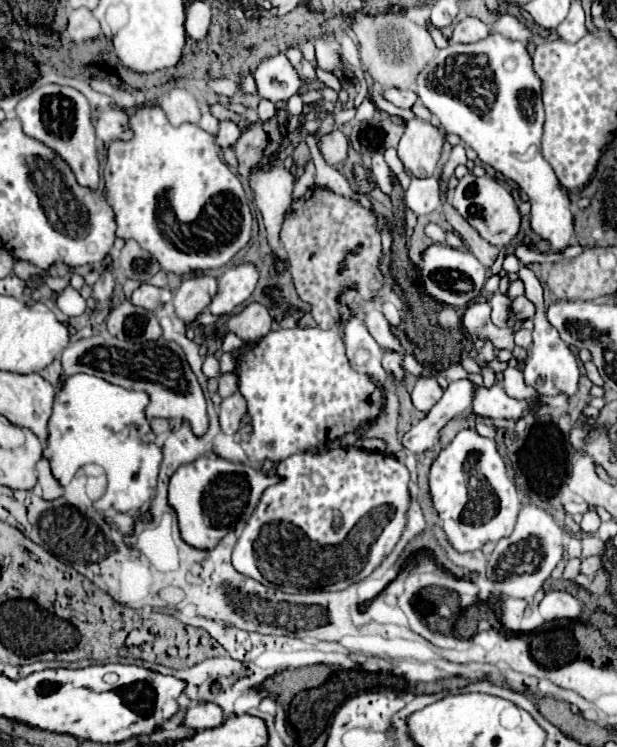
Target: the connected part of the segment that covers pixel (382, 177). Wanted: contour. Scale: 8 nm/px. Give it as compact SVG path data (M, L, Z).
M374 154L374 158L372 158L372 174L374 174L376 184L380 186L380 190L390 196L390 192L394 188L394 174L392 174L392 170L386 164L382 154Z

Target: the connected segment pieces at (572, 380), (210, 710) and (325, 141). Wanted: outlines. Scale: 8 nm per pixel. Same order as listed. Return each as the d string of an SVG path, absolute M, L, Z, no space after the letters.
M522 266L518 272L520 280L526 286L526 296L536 304L536 316L534 316L534 344L532 344L532 352L524 362L524 380L526 384L534 386L538 390L538 394L546 394L546 396L558 396L558 394L576 394L578 390L578 382L580 382L580 364L578 364L578 356L574 354L574 350L564 344L564 340L560 340L556 328L552 328L546 320L544 314L544 298L542 298L542 284L540 280L534 276L534 272L528 266Z
M196 704L186 708L182 724L194 730L204 730L204 728L216 728L224 720L222 710L216 704Z
M332 130L328 134L322 134L318 140L320 152L328 164L340 164L346 160L348 154L348 140L340 130Z

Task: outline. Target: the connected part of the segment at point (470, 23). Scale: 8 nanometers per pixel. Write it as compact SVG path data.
M466 18L466 20L456 24L450 42L470 44L470 42L478 42L478 40L486 38L488 34L490 34L490 30L486 32L486 24L484 22L480 22L478 18Z

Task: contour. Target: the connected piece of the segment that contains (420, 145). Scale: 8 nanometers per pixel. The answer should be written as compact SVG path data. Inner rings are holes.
M420 118L406 122L406 132L398 144L398 156L410 176L432 176L436 172L442 146L446 142L446 130Z

